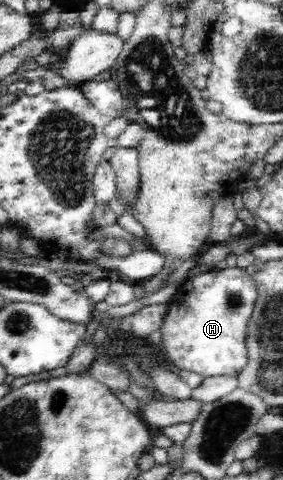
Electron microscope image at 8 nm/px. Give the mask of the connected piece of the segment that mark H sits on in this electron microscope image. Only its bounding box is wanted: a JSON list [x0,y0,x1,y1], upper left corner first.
[159,267,258,378]

